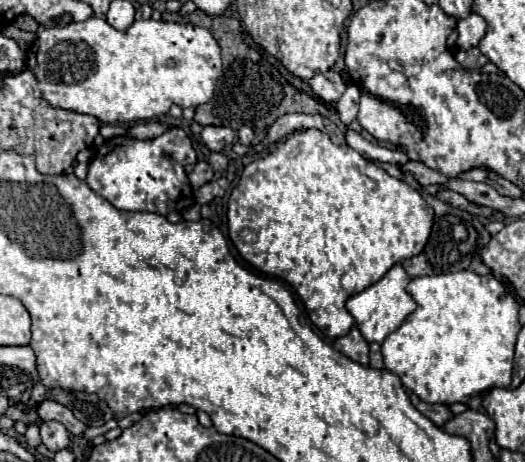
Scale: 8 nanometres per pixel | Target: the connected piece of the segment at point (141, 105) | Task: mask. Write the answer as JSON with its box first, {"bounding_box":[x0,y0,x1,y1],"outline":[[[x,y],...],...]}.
{"bounding_box":[26,16,222,124],"outline":[[[92,16],[84,22],[70,22],[62,28],[40,30],[38,38],[28,48],[26,64],[34,70],[44,96],[54,106],[96,116],[102,124],[134,124],[160,120],[172,104],[180,108],[206,104],[214,96],[218,72],[222,70],[222,52],[214,36],[200,26],[164,20],[136,20],[126,32],[120,32],[104,18]]]}

